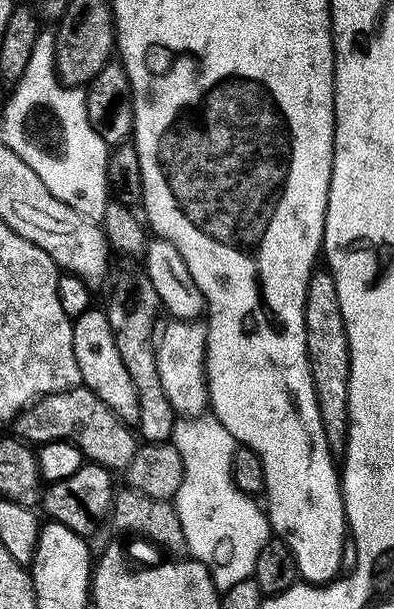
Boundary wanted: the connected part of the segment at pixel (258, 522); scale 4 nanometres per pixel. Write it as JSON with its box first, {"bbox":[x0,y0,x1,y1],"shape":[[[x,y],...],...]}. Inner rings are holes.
{"bbox":[171,413,271,589],"shape":[[[202,413],[196,417],[178,418],[176,425],[173,426],[173,438],[171,442],[175,449],[179,449],[179,457],[183,457],[183,485],[179,485],[179,489],[177,490],[175,506],[179,513],[179,525],[183,525],[183,537],[187,537],[188,554],[192,558],[198,559],[209,570],[218,589],[224,589],[231,585],[239,585],[239,581],[252,576],[255,569],[255,557],[259,557],[259,549],[263,549],[263,545],[271,538],[271,528],[268,514],[263,510],[262,504],[254,496],[243,493],[243,489],[239,489],[239,485],[235,485],[235,481],[231,477],[231,461],[233,460],[235,440],[231,437],[231,433],[227,433],[224,425],[218,419],[213,418],[212,414]]]}

